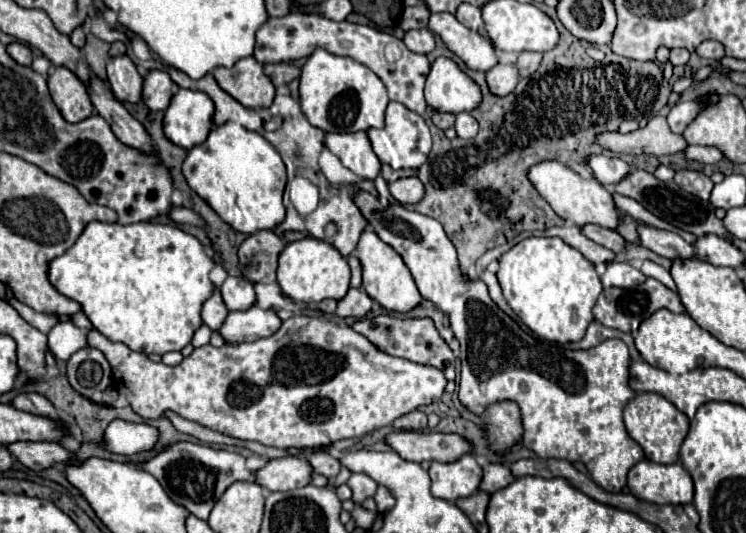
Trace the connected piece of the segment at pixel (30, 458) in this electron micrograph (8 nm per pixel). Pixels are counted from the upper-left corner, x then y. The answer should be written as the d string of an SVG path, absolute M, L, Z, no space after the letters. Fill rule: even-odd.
M15 442L7 448L21 464L35 472L41 472L53 464L67 464L73 460L71 452L55 442Z

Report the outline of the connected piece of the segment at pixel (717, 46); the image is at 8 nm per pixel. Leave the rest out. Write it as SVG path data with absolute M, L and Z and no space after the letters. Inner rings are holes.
M707 40L703 44L699 44L695 48L695 52L701 56L701 58L707 58L707 60L721 60L725 56L725 48L721 42L713 42L713 40Z

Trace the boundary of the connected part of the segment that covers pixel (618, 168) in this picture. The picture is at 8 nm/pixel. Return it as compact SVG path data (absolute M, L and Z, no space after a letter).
M591 154L587 160L589 168L593 170L593 176L603 186L619 182L619 178L625 178L631 170L627 162L623 162L617 156L603 156L603 154Z

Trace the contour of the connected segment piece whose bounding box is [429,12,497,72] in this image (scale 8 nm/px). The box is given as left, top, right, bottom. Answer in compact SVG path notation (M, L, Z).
M431 12L429 30L439 34L447 48L455 52L469 68L487 72L491 70L491 66L497 64L495 48L491 46L491 42L483 38L479 32L473 32L467 26L463 26L453 14Z

